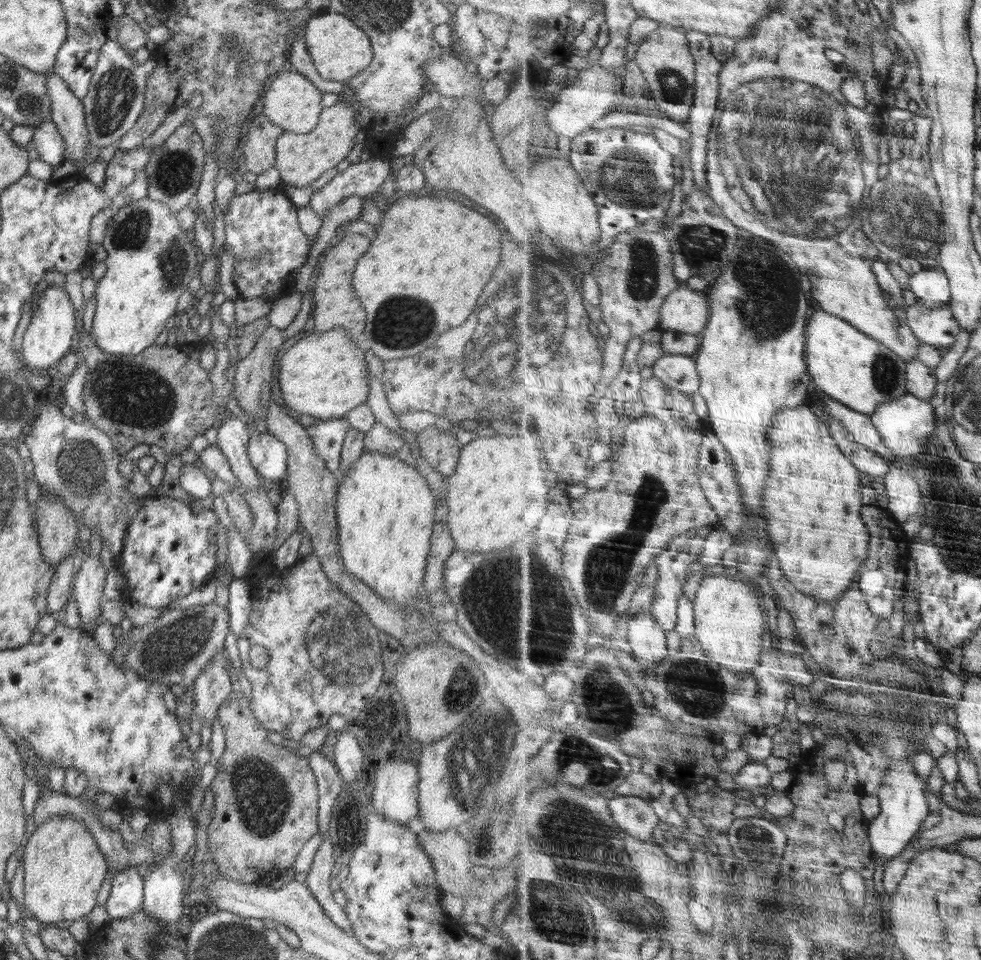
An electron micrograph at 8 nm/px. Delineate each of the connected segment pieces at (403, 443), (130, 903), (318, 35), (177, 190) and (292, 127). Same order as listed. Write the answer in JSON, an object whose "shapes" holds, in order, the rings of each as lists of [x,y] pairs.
{"shapes":[[[[379,421],[372,425],[372,428],[365,432],[363,438],[364,453],[379,452],[387,455],[394,455],[402,459],[408,466],[415,466],[415,458],[411,453],[407,440],[396,431],[388,429]]],[[[126,867],[116,873],[105,907],[112,919],[130,918],[143,906],[144,877],[136,867]]],[[[333,10],[313,14],[303,27],[309,55],[321,78],[347,84],[372,63],[373,50],[368,35],[346,15]]],[[[183,125],[172,134],[164,144],[156,147],[144,167],[148,181],[148,198],[162,202],[170,212],[178,213],[189,206],[201,183],[205,169],[206,149],[198,132],[191,125]]],[[[289,68],[281,70],[268,82],[268,88],[263,92],[264,116],[283,131],[294,134],[309,134],[318,125],[323,94],[318,91],[308,78]]]]}

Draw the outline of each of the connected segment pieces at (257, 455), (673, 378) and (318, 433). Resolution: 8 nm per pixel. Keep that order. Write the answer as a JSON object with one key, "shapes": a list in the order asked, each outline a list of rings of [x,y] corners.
{"shapes":[[[[270,433],[249,435],[247,453],[257,473],[271,486],[276,487],[287,472],[285,444]]],[[[682,354],[662,357],[654,366],[654,376],[688,394],[700,392],[701,374],[697,360]]],[[[346,417],[339,419],[319,419],[307,427],[307,433],[314,445],[314,452],[329,468],[331,473],[338,473],[341,461],[343,440],[351,424]]]]}

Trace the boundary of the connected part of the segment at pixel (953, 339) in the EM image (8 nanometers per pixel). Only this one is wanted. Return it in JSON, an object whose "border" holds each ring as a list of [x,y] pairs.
{"border":[[[918,302],[907,310],[907,322],[919,339],[943,350],[956,345],[963,331],[950,304],[935,309]]]}

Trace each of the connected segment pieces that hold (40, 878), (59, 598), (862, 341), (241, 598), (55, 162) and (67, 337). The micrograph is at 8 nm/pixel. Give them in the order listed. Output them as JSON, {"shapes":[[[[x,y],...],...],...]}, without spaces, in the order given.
{"shapes":[[[[54,815],[29,831],[24,848],[24,904],[42,926],[71,924],[97,905],[107,862],[88,827],[70,815]]],[[[64,558],[54,569],[52,584],[48,590],[47,610],[49,614],[65,610],[71,598],[72,579],[74,579],[73,558]]],[[[822,308],[816,310],[809,326],[809,365],[818,392],[869,415],[873,415],[887,402],[902,398],[909,392],[908,363],[888,347],[847,319]]],[[[234,579],[229,585],[230,598],[228,602],[229,627],[238,637],[248,623],[250,617],[250,585],[244,579]]],[[[51,120],[42,121],[33,130],[31,147],[38,151],[39,159],[57,168],[66,159],[66,146],[60,132]]],[[[47,285],[39,294],[38,307],[33,311],[27,331],[23,336],[22,352],[23,364],[33,373],[46,374],[50,366],[55,364],[71,352],[75,347],[75,338],[80,332],[79,319],[76,319],[74,307],[69,295],[58,285]]]]}

